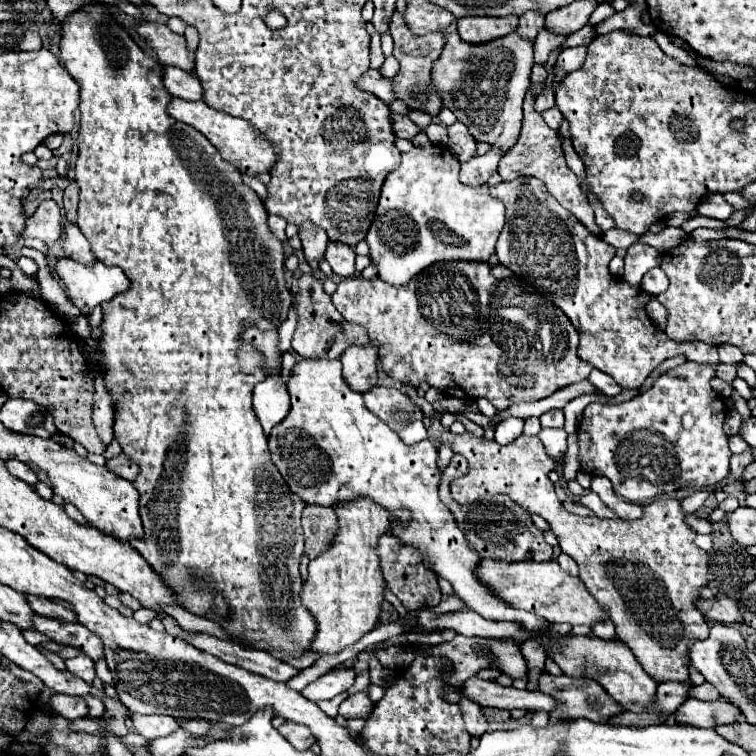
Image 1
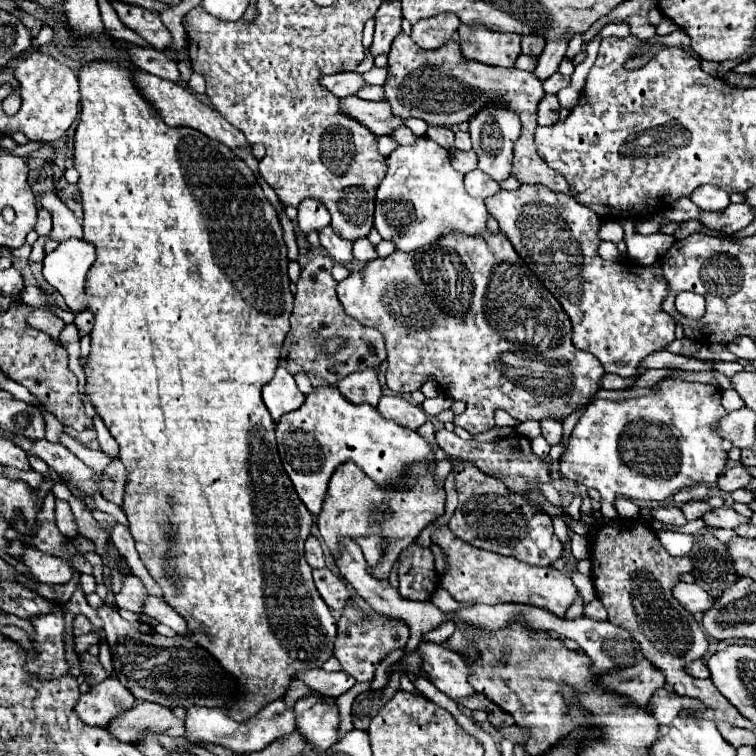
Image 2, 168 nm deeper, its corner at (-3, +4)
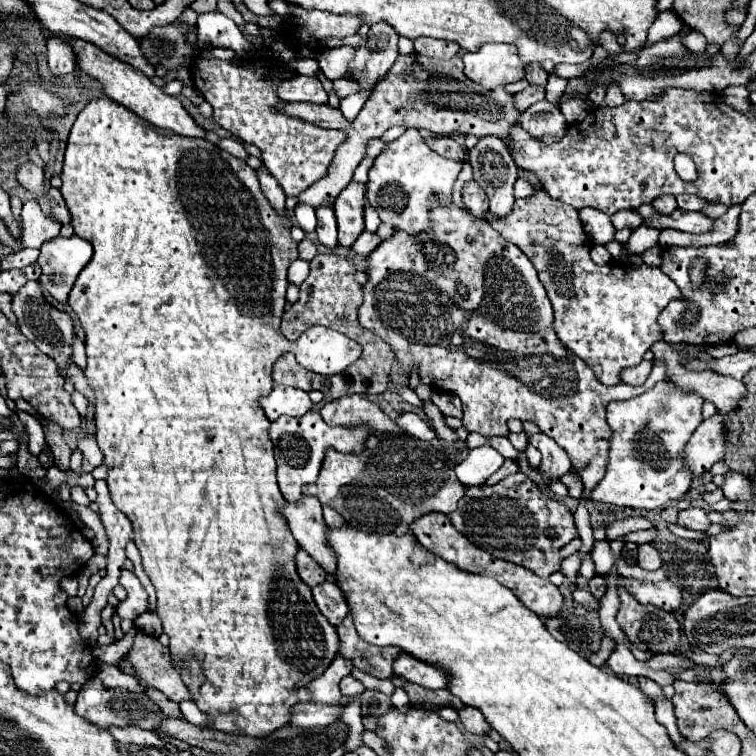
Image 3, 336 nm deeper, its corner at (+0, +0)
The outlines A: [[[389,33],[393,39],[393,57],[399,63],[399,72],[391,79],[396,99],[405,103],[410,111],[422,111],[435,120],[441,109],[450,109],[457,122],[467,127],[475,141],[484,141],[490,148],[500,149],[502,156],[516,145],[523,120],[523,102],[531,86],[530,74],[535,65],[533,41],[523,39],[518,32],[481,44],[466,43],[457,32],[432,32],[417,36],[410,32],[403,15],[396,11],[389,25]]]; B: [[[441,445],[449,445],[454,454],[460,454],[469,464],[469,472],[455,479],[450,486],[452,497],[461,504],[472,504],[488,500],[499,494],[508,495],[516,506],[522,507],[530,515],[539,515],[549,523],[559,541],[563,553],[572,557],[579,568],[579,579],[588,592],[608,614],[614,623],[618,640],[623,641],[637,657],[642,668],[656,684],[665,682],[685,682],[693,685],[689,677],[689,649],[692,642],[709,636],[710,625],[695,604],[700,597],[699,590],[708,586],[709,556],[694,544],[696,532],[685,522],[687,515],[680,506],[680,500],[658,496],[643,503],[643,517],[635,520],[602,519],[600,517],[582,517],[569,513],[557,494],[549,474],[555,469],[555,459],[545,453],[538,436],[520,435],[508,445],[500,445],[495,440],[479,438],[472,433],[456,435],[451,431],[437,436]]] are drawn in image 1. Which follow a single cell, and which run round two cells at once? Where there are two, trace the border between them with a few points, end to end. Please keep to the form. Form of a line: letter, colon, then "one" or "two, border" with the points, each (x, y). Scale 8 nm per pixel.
A: two, border (443, 32), (444, 46), (432, 64), (431, 74), (432, 83), (436, 87), (444, 106)
B: one

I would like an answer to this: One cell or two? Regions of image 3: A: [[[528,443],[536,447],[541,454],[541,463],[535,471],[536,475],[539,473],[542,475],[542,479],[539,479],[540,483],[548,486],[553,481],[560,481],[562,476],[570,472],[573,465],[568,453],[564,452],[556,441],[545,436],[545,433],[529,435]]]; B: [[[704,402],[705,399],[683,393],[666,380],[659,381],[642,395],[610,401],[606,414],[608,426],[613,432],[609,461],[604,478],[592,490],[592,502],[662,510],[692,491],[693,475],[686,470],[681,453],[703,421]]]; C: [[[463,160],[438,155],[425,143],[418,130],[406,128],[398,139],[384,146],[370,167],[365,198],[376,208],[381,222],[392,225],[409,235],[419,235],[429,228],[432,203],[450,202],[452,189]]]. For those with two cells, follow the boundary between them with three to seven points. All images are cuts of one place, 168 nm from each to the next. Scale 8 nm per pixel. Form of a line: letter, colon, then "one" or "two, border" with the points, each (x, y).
A: one
B: one
C: one

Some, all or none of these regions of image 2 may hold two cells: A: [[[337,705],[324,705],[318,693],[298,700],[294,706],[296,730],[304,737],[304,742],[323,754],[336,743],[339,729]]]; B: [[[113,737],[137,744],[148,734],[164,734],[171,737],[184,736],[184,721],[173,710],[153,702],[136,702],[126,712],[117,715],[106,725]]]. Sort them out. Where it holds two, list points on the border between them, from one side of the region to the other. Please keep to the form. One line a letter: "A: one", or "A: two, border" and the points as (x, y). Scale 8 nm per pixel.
A: one
B: one

